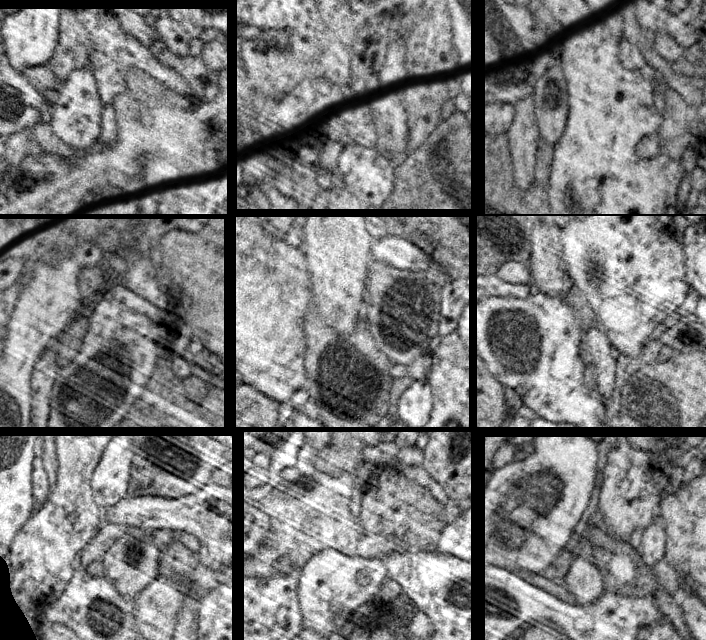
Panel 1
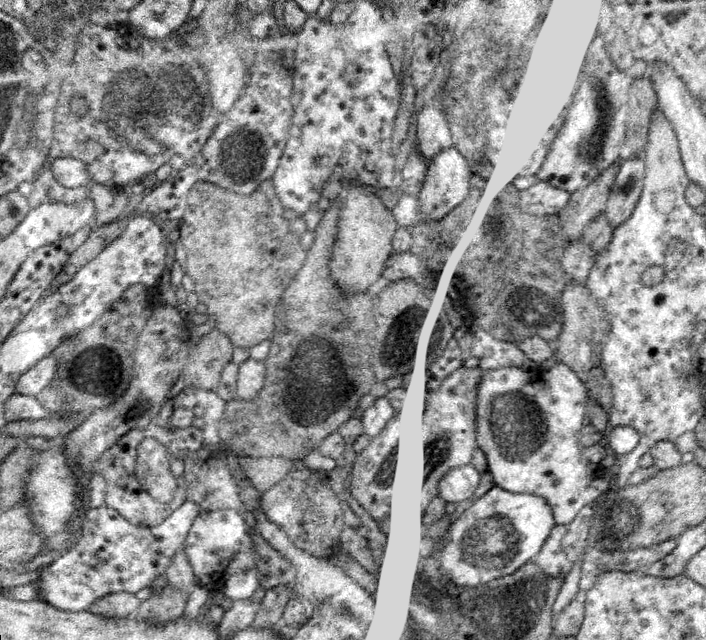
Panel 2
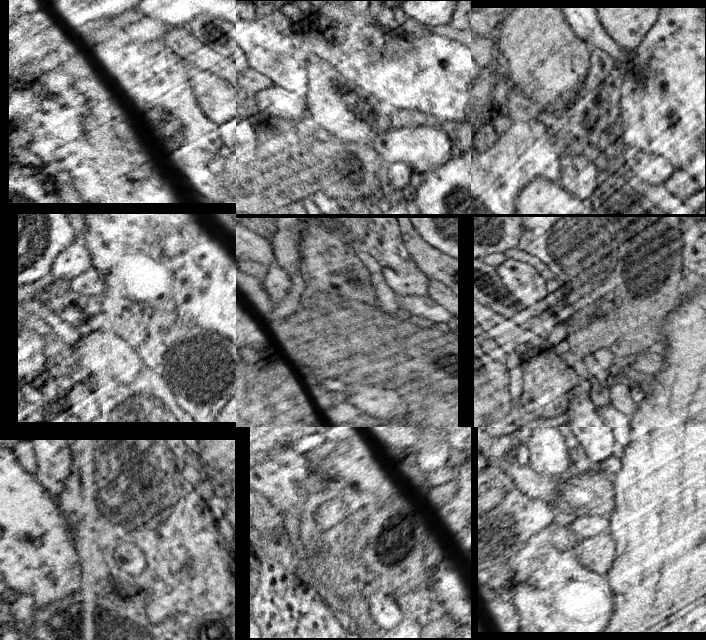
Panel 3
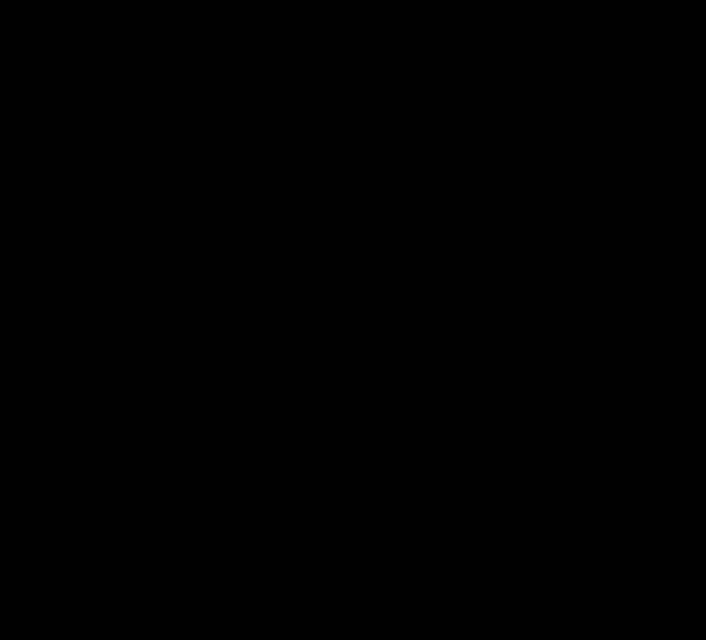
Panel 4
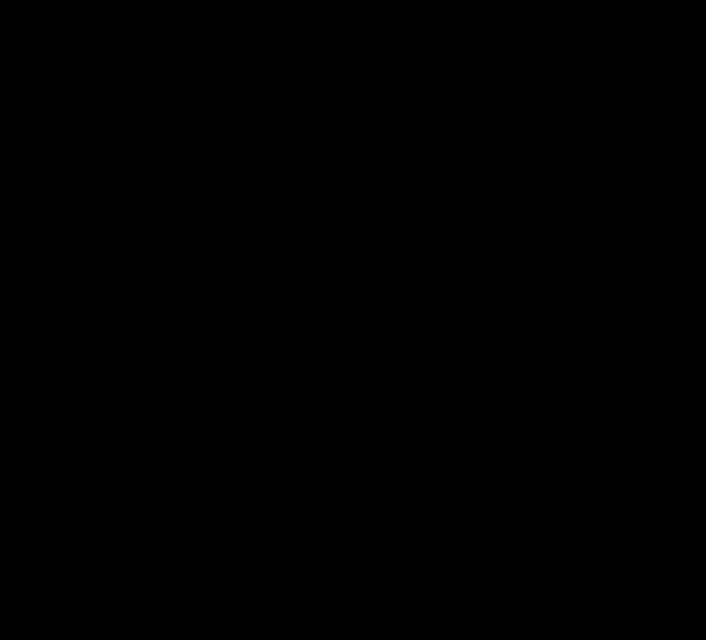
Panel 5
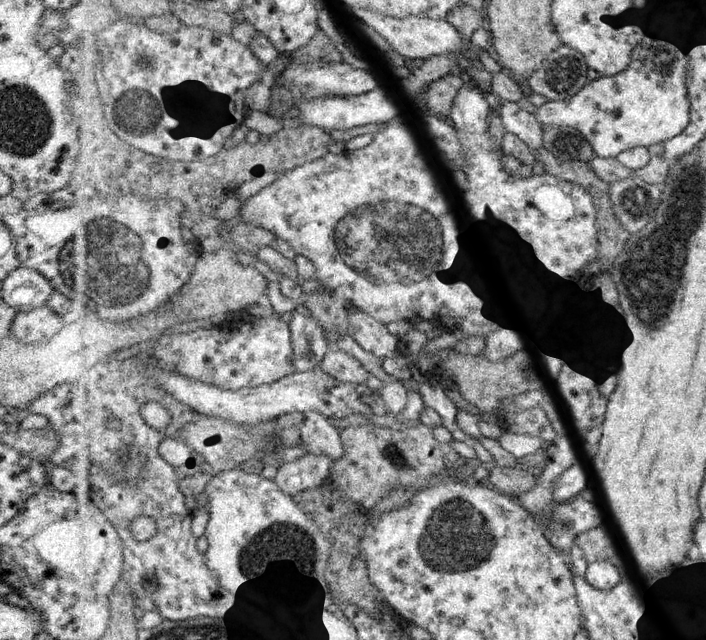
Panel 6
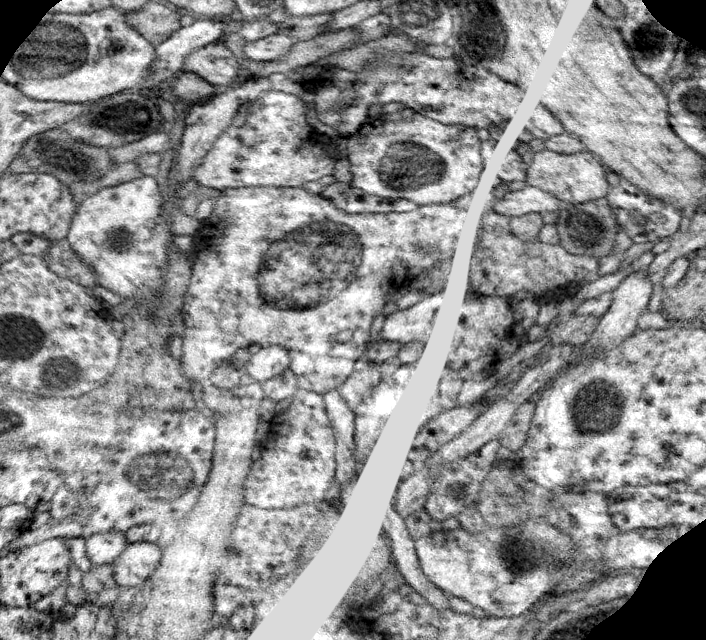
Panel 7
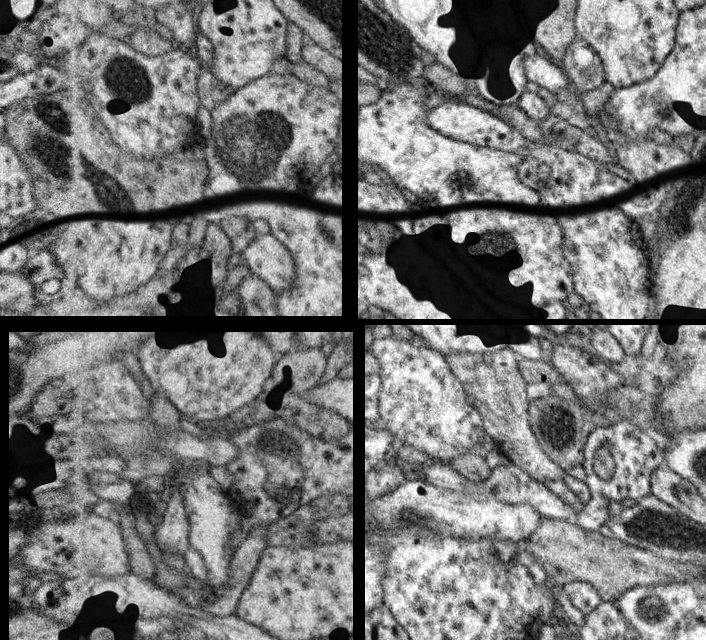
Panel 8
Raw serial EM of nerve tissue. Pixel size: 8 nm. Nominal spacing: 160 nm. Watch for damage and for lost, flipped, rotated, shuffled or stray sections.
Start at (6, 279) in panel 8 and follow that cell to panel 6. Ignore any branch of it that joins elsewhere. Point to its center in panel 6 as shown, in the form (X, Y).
(27, 327)

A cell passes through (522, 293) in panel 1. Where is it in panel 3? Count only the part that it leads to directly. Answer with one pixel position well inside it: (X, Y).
(386, 245)

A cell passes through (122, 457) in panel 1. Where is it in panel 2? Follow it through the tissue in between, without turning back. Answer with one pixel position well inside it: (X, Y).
(32, 383)

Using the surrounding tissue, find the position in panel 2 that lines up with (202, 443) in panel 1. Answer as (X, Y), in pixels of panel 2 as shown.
(143, 373)

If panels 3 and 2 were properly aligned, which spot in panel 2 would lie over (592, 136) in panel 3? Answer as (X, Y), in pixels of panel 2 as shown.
(598, 549)

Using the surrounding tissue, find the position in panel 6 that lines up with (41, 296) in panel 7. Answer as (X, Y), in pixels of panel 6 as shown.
(200, 68)

